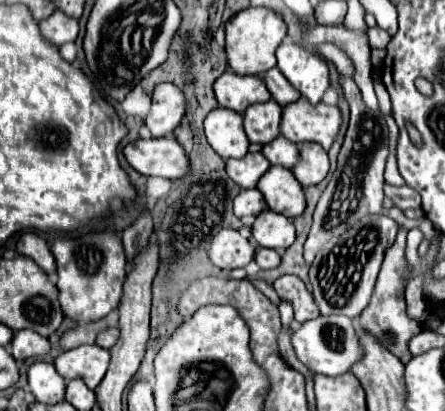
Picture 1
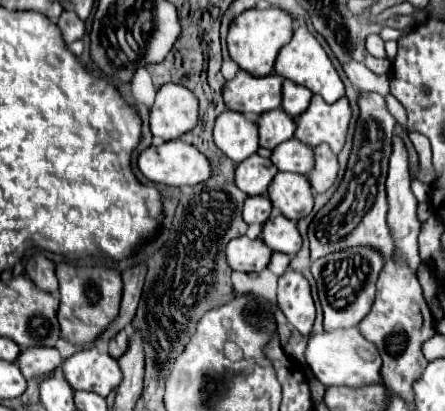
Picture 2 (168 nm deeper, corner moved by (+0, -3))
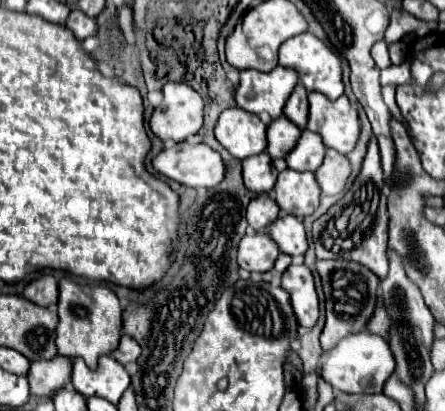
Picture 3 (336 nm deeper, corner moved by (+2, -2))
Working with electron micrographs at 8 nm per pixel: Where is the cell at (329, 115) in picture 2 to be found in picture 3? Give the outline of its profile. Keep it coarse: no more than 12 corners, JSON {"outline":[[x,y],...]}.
{"outline":[[310,92],[308,130],[348,154],[360,120],[346,96]]}

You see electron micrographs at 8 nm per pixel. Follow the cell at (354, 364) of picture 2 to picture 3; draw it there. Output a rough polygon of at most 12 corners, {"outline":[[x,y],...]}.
{"outline":[[370,330],[322,354],[322,378],[346,394],[378,394],[396,368]]}

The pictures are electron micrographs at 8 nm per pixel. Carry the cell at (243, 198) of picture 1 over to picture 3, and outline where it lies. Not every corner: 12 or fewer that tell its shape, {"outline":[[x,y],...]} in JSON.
{"outline":[[268,194],[248,204],[246,218],[260,232],[278,218],[280,208]]}

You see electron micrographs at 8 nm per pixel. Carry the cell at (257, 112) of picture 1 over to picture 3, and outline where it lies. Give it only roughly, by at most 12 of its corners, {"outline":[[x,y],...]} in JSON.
{"outline":[[286,116],[268,126],[268,154],[286,158],[302,130]]}

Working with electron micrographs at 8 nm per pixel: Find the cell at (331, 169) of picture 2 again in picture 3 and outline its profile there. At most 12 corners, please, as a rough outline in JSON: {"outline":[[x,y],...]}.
{"outline":[[328,148],[314,174],[328,196],[346,188],[352,168],[346,156]]}

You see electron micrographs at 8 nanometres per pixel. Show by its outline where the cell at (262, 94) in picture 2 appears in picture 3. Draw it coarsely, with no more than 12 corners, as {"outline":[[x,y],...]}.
{"outline":[[294,68],[240,72],[236,102],[278,118],[296,84]]}

